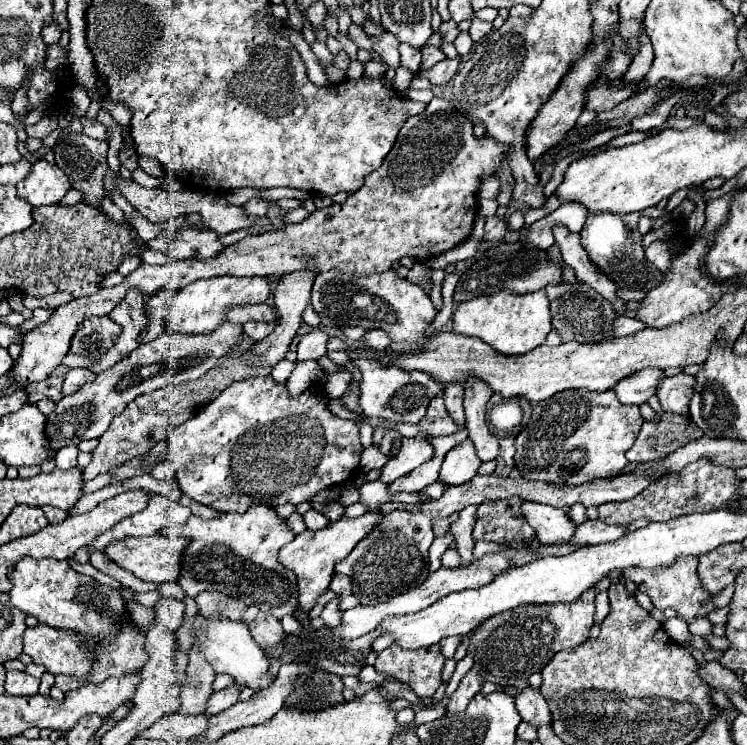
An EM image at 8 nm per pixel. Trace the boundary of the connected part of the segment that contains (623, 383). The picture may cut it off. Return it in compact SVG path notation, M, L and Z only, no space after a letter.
M644 368L624 380L620 380L620 384L616 384L616 388L612 388L618 396L618 400L622 404L646 404L650 400L650 396L656 394L660 380L664 378L664 370L660 368Z

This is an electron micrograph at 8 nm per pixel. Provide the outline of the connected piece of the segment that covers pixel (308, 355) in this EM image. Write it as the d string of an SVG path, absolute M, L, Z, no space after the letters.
M312 330L310 334L304 334L298 342L298 362L304 360L318 360L320 356L324 356L328 352L328 340L330 336L322 330Z

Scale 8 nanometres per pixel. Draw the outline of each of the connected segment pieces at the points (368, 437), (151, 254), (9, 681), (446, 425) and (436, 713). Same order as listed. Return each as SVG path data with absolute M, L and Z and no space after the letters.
M360 417L358 419L358 425L359 425L359 430L360 430L361 443L364 446L364 448L367 448L373 442L372 437L373 437L374 429L368 423L368 421L363 417Z
M146 250L144 254L142 254L142 260L144 262L148 262L148 264L166 264L170 258L168 258L168 254L162 254L162 252L156 252L156 250Z
M8 670L6 672L6 692L12 696L34 696L38 694L40 680L28 676L26 672Z
M440 396L436 398L436 400L432 400L432 404L430 404L430 408L428 408L428 416L418 424L418 426L412 426L414 428L414 432L408 432L408 426L398 426L398 430L400 430L400 434L404 436L404 438L412 438L412 436L416 436L418 432L426 432L428 436L446 436L446 434L454 434L454 432L458 432L458 430L462 430L464 426L460 426L460 424L456 424L450 416L448 416L448 412L446 412L446 408L444 408L444 404L440 402Z
M428 708L426 710L420 710L415 714L414 720L410 723L411 727L417 727L421 724L425 724L436 720L445 714L444 709Z

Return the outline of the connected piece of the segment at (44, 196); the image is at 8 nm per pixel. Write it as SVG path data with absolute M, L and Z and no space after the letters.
M44 158L32 164L26 178L22 178L18 184L18 196L22 200L28 200L34 208L36 206L48 206L58 204L64 194L72 188L70 178L56 166L46 162Z

